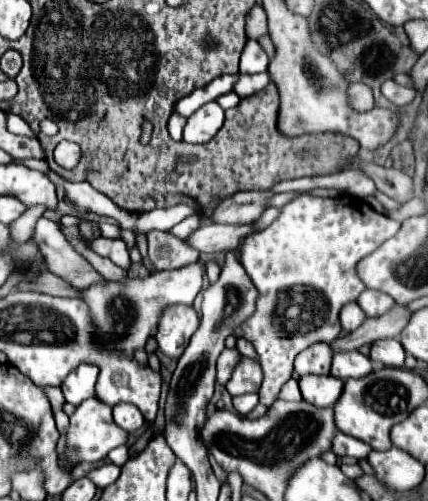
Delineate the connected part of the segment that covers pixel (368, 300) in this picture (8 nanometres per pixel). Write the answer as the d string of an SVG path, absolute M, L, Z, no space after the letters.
M363 290L357 304L363 308L363 312L369 318L377 318L377 316L387 314L395 306L395 300L391 300L391 296L383 294L379 290Z

